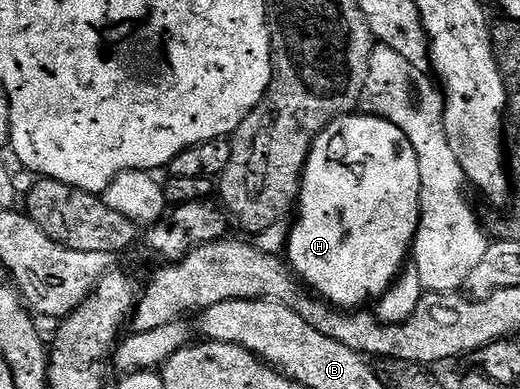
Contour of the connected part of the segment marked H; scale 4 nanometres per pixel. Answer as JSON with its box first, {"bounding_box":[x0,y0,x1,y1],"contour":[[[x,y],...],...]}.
{"bounding_box":[286,112,420,312],"contour":[[[353,112],[347,115],[345,122],[340,120],[332,122],[313,142],[312,151],[308,153],[308,163],[304,166],[304,176],[300,179],[298,209],[295,211],[295,214],[297,213],[296,223],[294,221],[291,223],[286,247],[286,261],[292,267],[292,273],[296,275],[297,279],[309,291],[319,295],[325,303],[344,312],[367,307],[364,306],[367,302],[375,303],[392,287],[392,283],[400,277],[400,271],[409,261],[410,251],[416,241],[416,229],[420,227],[420,169],[418,168],[418,156],[414,152],[410,140],[404,135],[402,128],[398,128],[392,122],[387,122],[384,118],[375,116],[359,118],[358,115],[359,113]]]}

